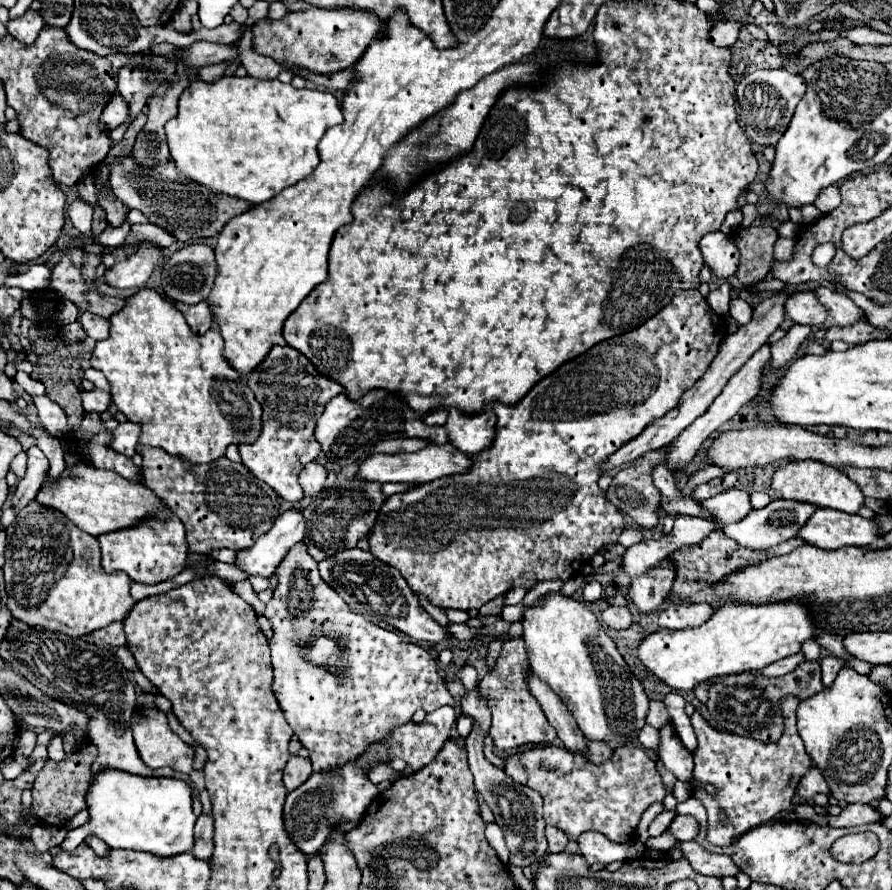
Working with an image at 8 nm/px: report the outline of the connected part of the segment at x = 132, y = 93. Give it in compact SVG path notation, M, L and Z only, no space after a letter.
M151 54L151 62L147 62L145 68L123 68L117 80L117 90L123 96L123 100L129 106L129 122L119 124L117 128L113 128L109 132L111 140L117 144L123 140L127 126L135 120L135 116L143 110L143 106L147 104L147 100L153 96L155 88L161 82L167 82L173 72L175 72L175 62L169 62L163 56L155 56Z

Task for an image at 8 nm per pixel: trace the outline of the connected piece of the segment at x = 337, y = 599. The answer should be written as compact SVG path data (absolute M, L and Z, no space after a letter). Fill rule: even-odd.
M297 542L285 554L285 558L275 568L275 576L277 588L273 600L267 604L265 610L265 616L271 620L275 632L275 636L271 638L271 658L275 670L273 690L285 714L285 720L299 736L301 744L309 750L309 758L313 762L315 772L329 770L333 766L341 766L343 762L357 758L367 748L367 742L385 738L389 730L409 722L417 708L433 712L447 704L454 706L455 698L447 690L445 680L437 674L437 662L433 660L429 650L421 648L415 642L405 642L399 634L373 624L367 616L351 612L349 606L341 600L341 596L319 576L317 560L307 552L305 542ZM293 602L309 602L311 608L315 606L315 618L309 610L295 608ZM329 632L335 632L339 636L337 644L341 652L341 664L337 670L317 666L307 660L307 650L311 642L317 636L327 636Z

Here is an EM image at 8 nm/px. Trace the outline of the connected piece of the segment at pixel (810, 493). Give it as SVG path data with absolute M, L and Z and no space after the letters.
M797 460L797 462L787 462L785 466L779 466L777 472L773 474L771 480L771 488L775 490L775 494L783 500L795 500L795 502L807 502L813 506L827 506L827 508L835 508L835 510L843 510L843 512L857 512L863 502L865 496L859 490L859 486L847 478L845 472L829 466L829 464L821 464L819 460Z

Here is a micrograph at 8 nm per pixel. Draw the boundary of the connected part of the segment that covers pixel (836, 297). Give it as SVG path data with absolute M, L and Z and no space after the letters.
M819 284L819 286L815 286L811 292L813 292L813 294L817 296L817 300L827 308L831 322L837 324L837 326L849 326L853 320L857 320L857 318L863 316L863 312L859 310L859 306L853 304L851 298L847 298L847 296L841 294L841 292L835 292L835 290L829 288L829 286Z

